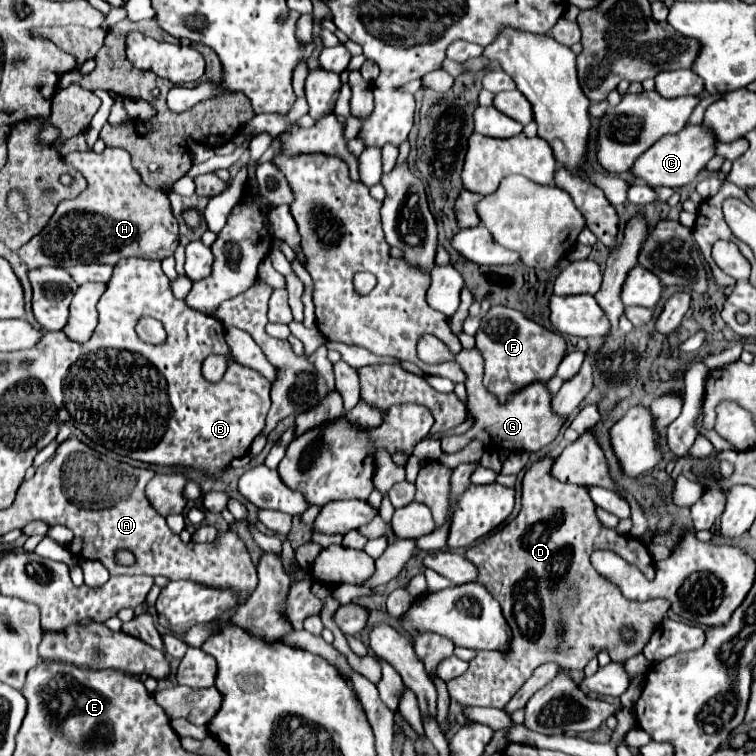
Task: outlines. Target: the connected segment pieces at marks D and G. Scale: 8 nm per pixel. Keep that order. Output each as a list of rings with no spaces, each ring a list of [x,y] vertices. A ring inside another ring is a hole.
[[[552,459],[536,461],[524,475],[522,481],[522,509],[512,523],[506,523],[502,531],[490,535],[482,543],[470,547],[466,551],[466,559],[478,569],[478,581],[486,585],[486,589],[498,599],[502,607],[502,615],[506,617],[512,629],[512,647],[510,653],[500,651],[478,651],[478,655],[470,661],[470,667],[460,677],[446,683],[448,693],[460,705],[480,705],[480,707],[498,707],[502,709],[514,693],[522,687],[526,679],[532,677],[534,669],[544,663],[556,663],[562,669],[582,669],[590,659],[594,659],[600,651],[608,651],[612,661],[626,661],[638,653],[642,653],[648,643],[652,631],[662,623],[670,603],[663,598],[656,598],[644,603],[628,601],[622,597],[619,588],[610,580],[596,573],[590,563],[590,555],[598,549],[614,551],[630,565],[638,567],[646,577],[654,577],[654,561],[648,555],[644,543],[628,543],[626,537],[616,531],[608,531],[600,525],[594,503],[582,485],[560,483],[550,475]],[[623,627],[632,628],[635,635],[627,643],[621,638]]]
[[[476,347],[474,349],[462,349],[458,355],[454,355],[454,361],[468,375],[468,379],[466,379],[468,409],[472,411],[476,423],[464,435],[444,437],[442,439],[442,451],[444,453],[456,453],[456,451],[460,451],[474,437],[478,437],[484,443],[486,449],[494,449],[494,451],[510,449],[510,451],[528,451],[528,453],[532,453],[532,451],[540,451],[540,449],[548,447],[558,437],[562,421],[550,409],[552,397],[550,397],[550,393],[548,393],[548,389],[546,389],[544,383],[532,383],[532,385],[524,387],[522,391],[514,393],[504,405],[500,405],[492,395],[488,395],[488,391],[482,385],[484,359],[482,359],[480,351],[476,351]]]

